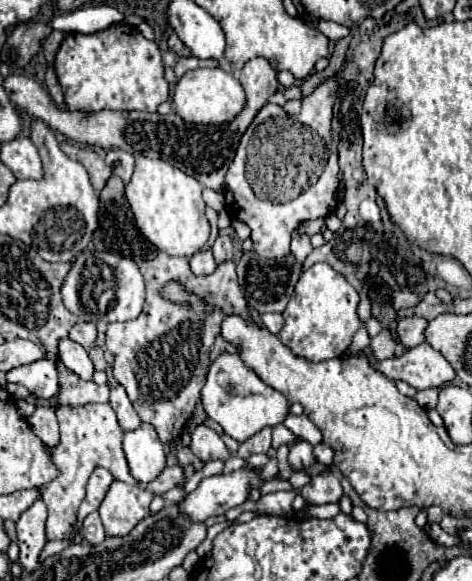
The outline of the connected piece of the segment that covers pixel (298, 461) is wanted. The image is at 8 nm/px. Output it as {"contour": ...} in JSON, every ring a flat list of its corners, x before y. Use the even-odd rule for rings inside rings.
{"contour":[[297,442,291,446,289,450,289,466,293,470,303,470,309,468,311,464,315,464,315,454,313,454,313,446,309,442]]}

